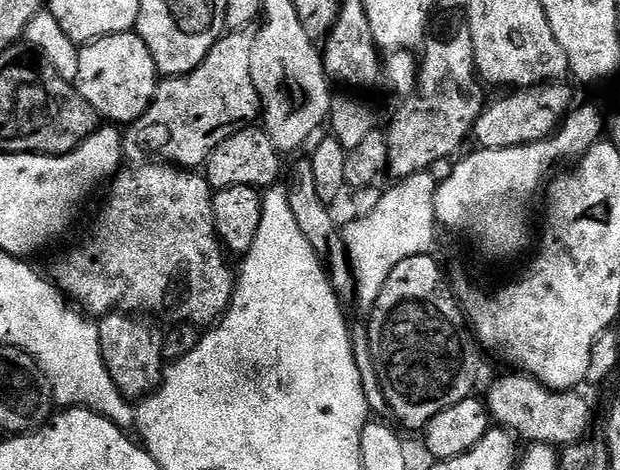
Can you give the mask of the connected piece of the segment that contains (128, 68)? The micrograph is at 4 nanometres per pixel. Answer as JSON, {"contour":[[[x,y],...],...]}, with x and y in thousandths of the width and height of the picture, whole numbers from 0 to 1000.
{"contour":[[[216,68],[200,72],[176,72],[153,87],[142,89],[127,109],[124,128],[124,162],[118,177],[126,206],[139,213],[161,253],[179,264],[210,264],[231,245],[240,230],[240,221],[250,211],[250,189],[256,183],[260,160],[250,147],[250,130],[223,72]]]}

